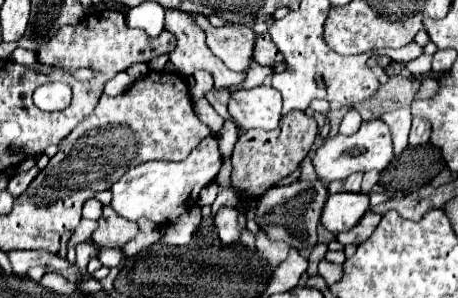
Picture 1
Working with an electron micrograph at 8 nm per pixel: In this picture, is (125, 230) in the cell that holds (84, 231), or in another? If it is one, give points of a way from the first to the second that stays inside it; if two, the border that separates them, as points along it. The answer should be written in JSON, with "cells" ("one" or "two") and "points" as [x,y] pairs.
{"cells":"two","points":[[92,240],[92,235],[96,232],[97,226],[99,225],[98,220]]}

